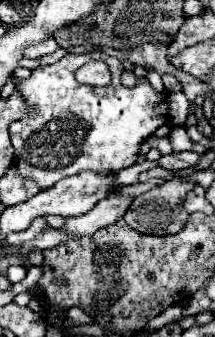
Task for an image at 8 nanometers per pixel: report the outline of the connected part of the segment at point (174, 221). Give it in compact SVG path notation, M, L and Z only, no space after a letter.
M169 179L157 187L153 187L151 191L139 195L133 199L131 207L125 213L125 221L131 229L139 231L139 233L149 233L149 235L173 235L177 231L183 229L189 213L183 209L183 201L185 195L195 187L195 181L191 179Z

